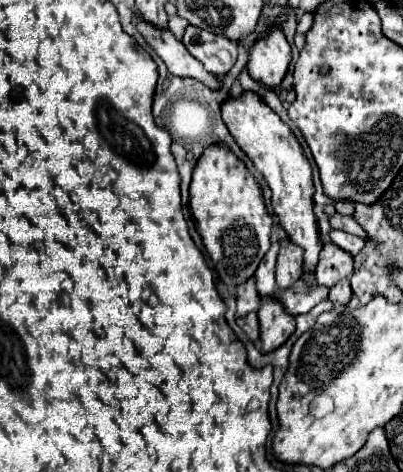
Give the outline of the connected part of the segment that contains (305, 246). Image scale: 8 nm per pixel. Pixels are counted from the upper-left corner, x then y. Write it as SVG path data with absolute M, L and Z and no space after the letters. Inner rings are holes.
M243 93L239 99L229 99L223 105L223 121L237 145L265 177L271 189L273 213L279 217L279 225L285 229L289 239L303 249L303 275L311 275L315 271L323 241L319 239L317 217L313 213L315 187L311 179L311 165L297 137L255 93Z

